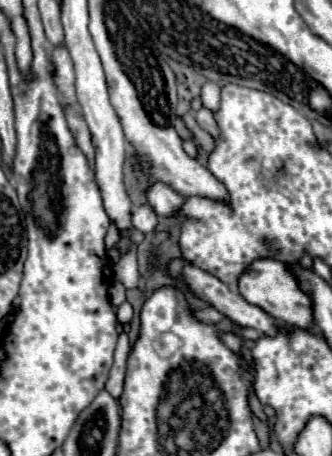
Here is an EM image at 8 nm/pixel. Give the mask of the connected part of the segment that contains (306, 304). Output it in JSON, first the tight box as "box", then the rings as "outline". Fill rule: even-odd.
{"box":[238,258,314,330],"outline":[[[260,258],[254,260],[248,270],[240,276],[238,282],[240,294],[254,306],[260,306],[262,310],[266,310],[272,318],[276,318],[278,322],[284,324],[292,324],[292,326],[300,326],[304,330],[312,330],[314,328],[314,316],[312,316],[312,306],[310,306],[310,294],[306,294],[300,286],[298,286],[298,278],[294,274],[294,270],[290,270],[288,264],[278,262],[278,260],[270,260],[270,258]]]}

